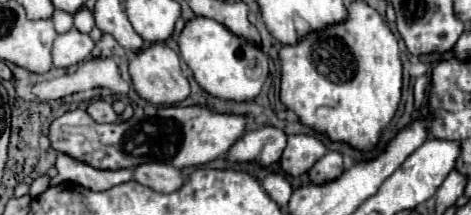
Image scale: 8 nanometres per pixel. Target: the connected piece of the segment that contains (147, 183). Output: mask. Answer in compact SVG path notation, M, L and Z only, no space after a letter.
M140 163L138 167L132 167L132 173L140 185L160 193L172 193L184 183L180 171L166 163Z

